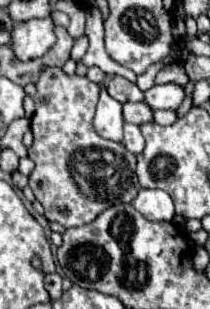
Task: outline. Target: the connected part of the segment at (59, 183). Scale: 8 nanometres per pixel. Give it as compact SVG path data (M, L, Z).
M46 68L40 74L40 80L36 82L36 112L32 116L34 144L28 150L28 156L34 160L36 170L30 174L30 188L36 200L44 206L44 216L50 222L62 224L64 228L88 224L112 204L132 202L140 188L136 178L136 156L126 150L124 144L100 138L100 134L96 134L92 126L100 88L102 84L94 84L86 76L68 76L62 68Z

